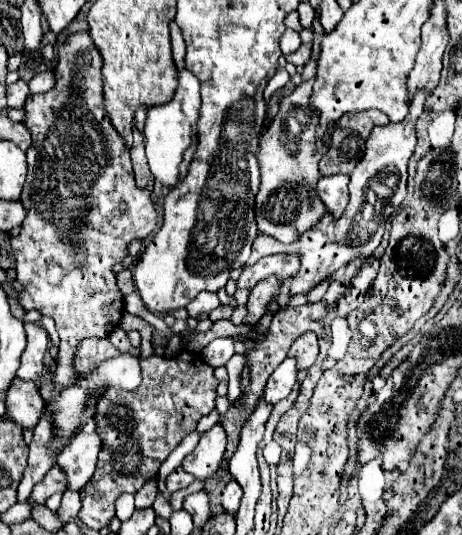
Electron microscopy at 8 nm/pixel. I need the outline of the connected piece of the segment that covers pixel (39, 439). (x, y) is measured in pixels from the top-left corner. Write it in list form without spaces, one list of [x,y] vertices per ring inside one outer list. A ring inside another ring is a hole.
[[[42,416],[34,428],[34,440],[30,444],[28,468],[24,470],[24,478],[18,486],[18,500],[22,500],[22,502],[32,494],[34,486],[54,466],[54,460],[48,456],[48,436],[52,436],[52,424],[48,424],[48,418]]]

